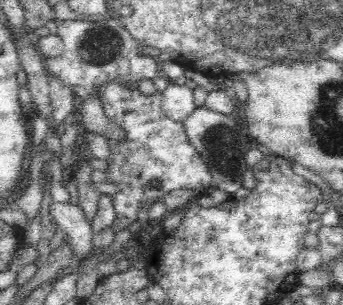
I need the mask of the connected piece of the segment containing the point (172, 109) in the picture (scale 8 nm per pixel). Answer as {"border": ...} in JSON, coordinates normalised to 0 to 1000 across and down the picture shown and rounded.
{"border":[[[499,266],[466,315],[472,364],[499,390],[525,403],[571,361],[563,295],[542,279],[522,282]]]}

